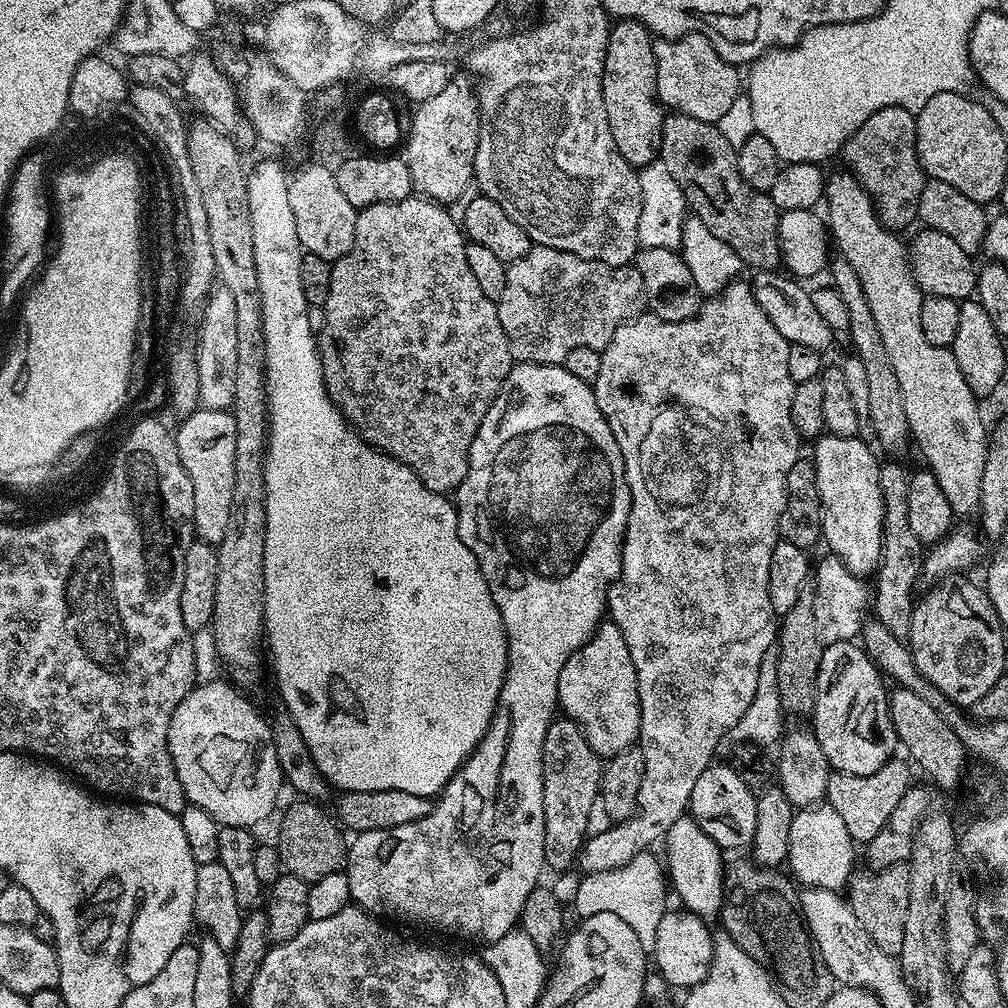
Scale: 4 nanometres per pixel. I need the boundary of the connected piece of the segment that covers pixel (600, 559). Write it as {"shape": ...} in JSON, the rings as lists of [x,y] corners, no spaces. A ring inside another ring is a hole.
{"shape":[[[517,363],[504,379],[500,392],[494,398],[478,434],[470,446],[466,478],[454,493],[458,534],[466,546],[478,558],[478,566],[490,586],[492,601],[498,606],[504,623],[504,633],[508,639],[508,669],[500,697],[496,703],[496,713],[488,727],[488,733],[478,742],[478,746],[468,756],[468,760],[452,775],[450,782],[438,799],[433,803],[430,814],[418,818],[418,822],[406,822],[387,830],[366,830],[357,832],[348,844],[348,862],[346,875],[350,882],[351,903],[377,918],[384,918],[389,912],[400,920],[413,920],[416,924],[425,924],[428,928],[441,928],[452,936],[465,936],[468,940],[484,940],[485,945],[492,944],[520,923],[522,906],[526,898],[541,883],[540,871],[545,871],[544,847],[544,767],[542,766],[542,742],[546,742],[546,730],[552,724],[558,712],[558,674],[566,666],[566,658],[577,652],[596,632],[597,626],[605,619],[608,607],[608,589],[617,583],[620,575],[620,555],[624,545],[624,531],[628,528],[628,515],[632,499],[628,483],[624,477],[624,463],[618,442],[610,430],[610,422],[598,410],[598,402],[593,385],[574,378],[570,370],[559,364],[521,364]]]}

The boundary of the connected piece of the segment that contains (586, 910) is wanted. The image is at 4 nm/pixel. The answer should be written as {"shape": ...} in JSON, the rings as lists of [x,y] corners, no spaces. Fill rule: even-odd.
{"shape":[[[653,854],[635,855],[626,865],[614,870],[585,873],[574,892],[577,917],[584,919],[600,913],[615,914],[634,930],[644,951],[650,952],[658,934],[658,925],[668,911],[666,874],[661,861],[659,864]]]}

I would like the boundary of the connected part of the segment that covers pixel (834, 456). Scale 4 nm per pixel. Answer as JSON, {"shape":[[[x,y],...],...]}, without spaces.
{"shape":[[[825,434],[815,441],[816,481],[820,491],[822,519],[824,530],[823,543],[828,543],[827,551],[839,556],[840,561],[856,576],[868,578],[880,567],[880,551],[882,550],[882,530],[884,529],[884,499],[880,485],[881,461],[856,436],[834,436]]]}

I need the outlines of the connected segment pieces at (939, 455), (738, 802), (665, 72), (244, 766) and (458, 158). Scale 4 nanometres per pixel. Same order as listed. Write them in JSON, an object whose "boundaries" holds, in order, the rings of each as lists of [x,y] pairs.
{"boundaries":[[[[839,170],[827,177],[824,185],[824,194],[822,197],[823,207],[828,207],[828,214],[826,213],[827,229],[830,233],[831,239],[840,247],[839,255],[846,262],[850,262],[850,266],[854,266],[854,274],[858,274],[858,282],[862,282],[862,290],[866,290],[866,302],[870,302],[870,311],[874,313],[874,322],[878,326],[878,330],[882,333],[882,342],[886,346],[886,354],[890,354],[890,363],[894,365],[894,375],[898,378],[898,387],[902,389],[902,406],[906,406],[906,422],[908,423],[908,431],[910,433],[911,443],[916,444],[918,451],[924,455],[927,471],[932,472],[936,478],[938,478],[938,486],[942,486],[942,494],[946,494],[946,502],[950,502],[953,513],[957,517],[968,516],[977,511],[980,506],[980,491],[982,490],[982,470],[984,469],[984,463],[986,462],[986,454],[988,453],[988,434],[989,429],[984,428],[984,420],[980,417],[980,408],[978,405],[978,397],[970,390],[970,386],[966,382],[966,378],[962,378],[962,370],[958,370],[958,362],[954,358],[951,348],[939,348],[933,346],[932,343],[926,342],[925,336],[922,334],[922,302],[925,295],[921,292],[920,288],[916,285],[916,280],[912,276],[912,270],[908,263],[908,250],[905,241],[900,241],[895,231],[888,228],[878,218],[876,208],[872,205],[872,199],[870,194],[865,188],[857,182],[855,176],[847,170]]],[[[713,762],[706,770],[702,770],[702,778],[694,782],[688,806],[692,819],[698,822],[702,830],[706,830],[706,834],[710,834],[710,838],[714,838],[721,850],[747,849],[754,838],[756,798],[757,793],[749,789],[746,782],[742,782],[734,767]]],[[[700,32],[676,40],[657,39],[652,49],[656,59],[656,89],[665,109],[716,124],[730,110],[734,98],[741,95],[742,76],[736,73],[737,65],[727,64]]],[[[217,678],[209,684],[197,683],[190,694],[178,702],[178,710],[174,710],[170,718],[168,749],[178,782],[182,782],[185,801],[191,807],[206,810],[217,825],[252,830],[255,824],[262,823],[275,810],[280,784],[282,788],[285,778],[278,766],[269,721],[265,717],[263,720],[259,710],[243,695],[247,696],[237,685],[224,678]]],[[[453,75],[446,87],[435,98],[430,98],[430,102],[419,104],[415,109],[416,113],[412,116],[412,125],[409,128],[407,125],[406,139],[402,144],[402,155],[406,166],[410,166],[413,189],[419,195],[427,196],[429,200],[437,201],[445,206],[458,198],[466,186],[474,180],[476,143],[480,137],[480,102],[473,81],[467,75],[464,76]]]]}

